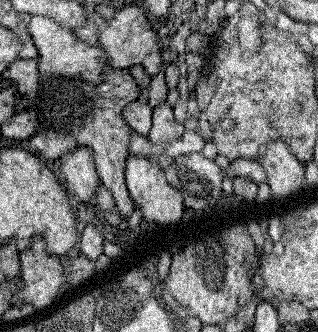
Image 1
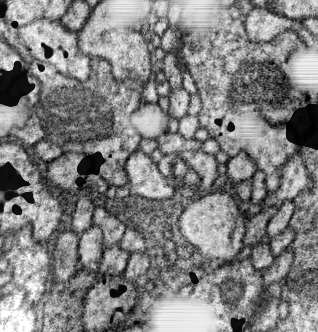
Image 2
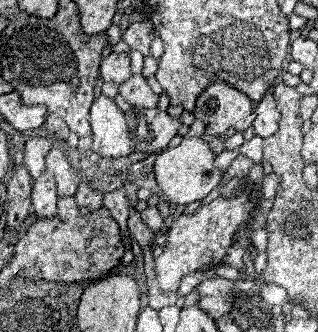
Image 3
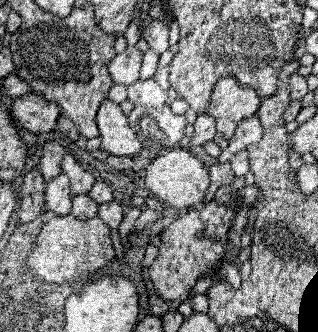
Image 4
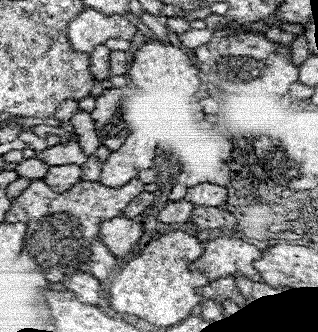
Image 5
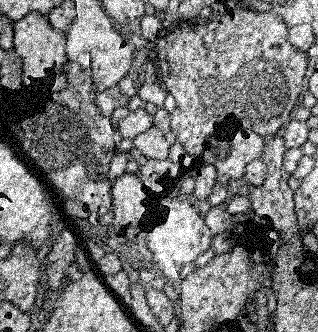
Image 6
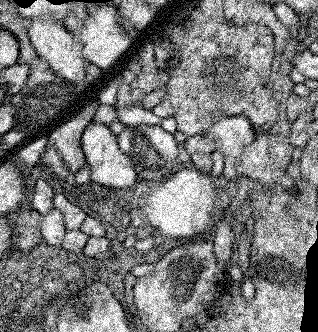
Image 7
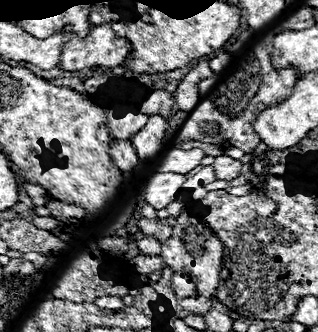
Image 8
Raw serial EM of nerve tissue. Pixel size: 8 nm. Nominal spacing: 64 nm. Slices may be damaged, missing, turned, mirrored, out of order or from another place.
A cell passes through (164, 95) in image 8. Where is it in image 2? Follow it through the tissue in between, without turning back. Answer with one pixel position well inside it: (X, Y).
(84, 212)

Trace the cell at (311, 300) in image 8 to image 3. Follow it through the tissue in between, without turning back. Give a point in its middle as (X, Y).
(286, 2)

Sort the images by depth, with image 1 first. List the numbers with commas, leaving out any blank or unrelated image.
1, 5, 7, 2, 4, 3, 6, 8

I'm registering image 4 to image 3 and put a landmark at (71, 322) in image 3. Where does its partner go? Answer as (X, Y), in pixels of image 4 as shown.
(56, 328)

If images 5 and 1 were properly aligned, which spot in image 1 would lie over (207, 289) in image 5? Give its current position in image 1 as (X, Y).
(10, 249)

